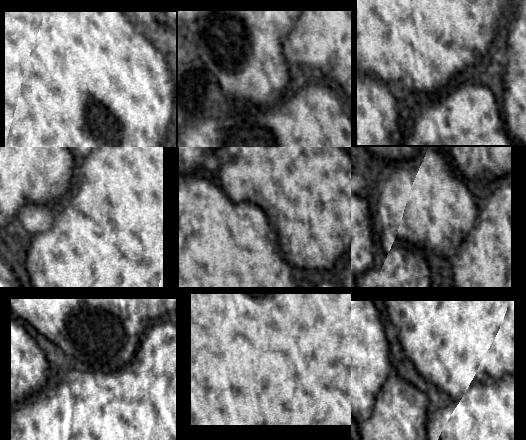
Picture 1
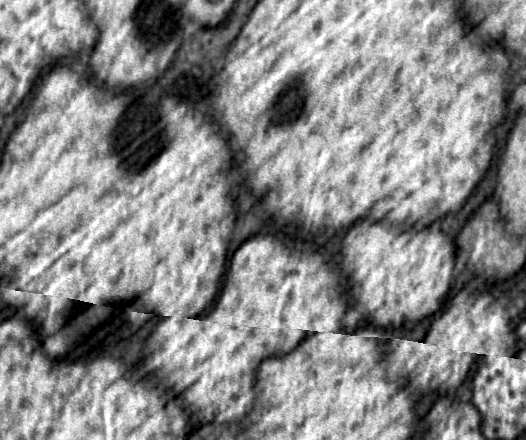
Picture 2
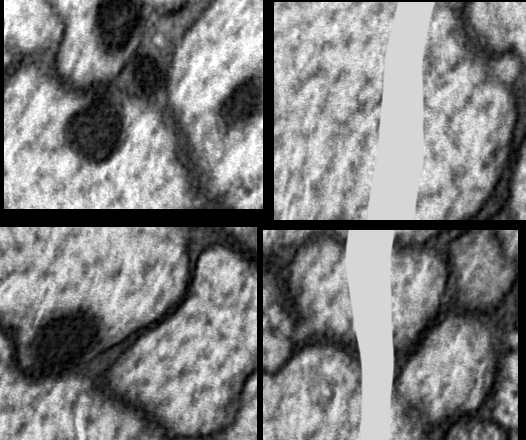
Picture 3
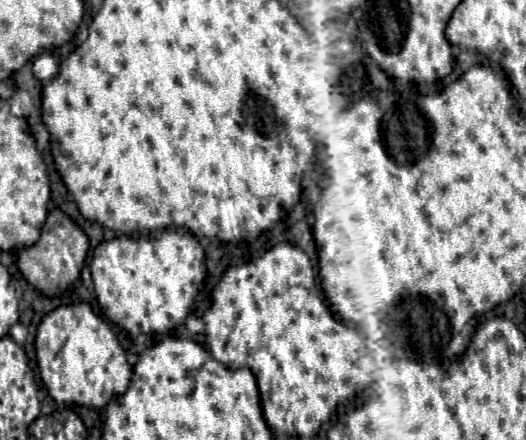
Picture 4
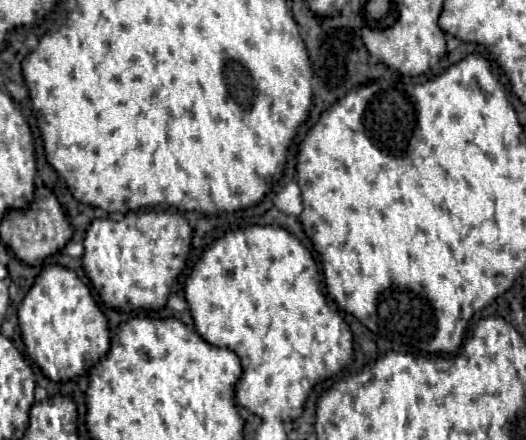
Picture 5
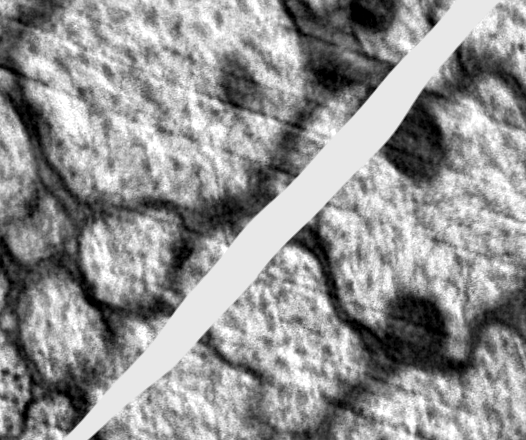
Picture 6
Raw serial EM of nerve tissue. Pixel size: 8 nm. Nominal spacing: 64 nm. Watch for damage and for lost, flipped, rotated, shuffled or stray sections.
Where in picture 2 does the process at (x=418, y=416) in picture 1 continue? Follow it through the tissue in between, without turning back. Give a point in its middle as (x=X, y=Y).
(x=491, y=252)

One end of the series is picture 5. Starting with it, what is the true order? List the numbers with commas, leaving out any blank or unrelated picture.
5, 6, 2, 4, 3, 1

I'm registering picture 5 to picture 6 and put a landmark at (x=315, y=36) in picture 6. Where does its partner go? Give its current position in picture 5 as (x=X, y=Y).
(x=322, y=43)

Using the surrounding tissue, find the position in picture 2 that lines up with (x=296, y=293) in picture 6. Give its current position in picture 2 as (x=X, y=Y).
(x=258, y=284)

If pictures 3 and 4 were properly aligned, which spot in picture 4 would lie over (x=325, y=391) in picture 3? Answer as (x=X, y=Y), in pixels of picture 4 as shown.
(x=179, y=389)

